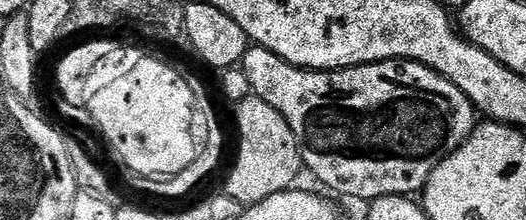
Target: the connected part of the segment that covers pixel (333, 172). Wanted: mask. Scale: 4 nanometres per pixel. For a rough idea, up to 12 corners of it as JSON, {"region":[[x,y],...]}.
{"region":[[248,46],[252,96],[347,199],[418,196],[477,126],[424,63],[308,71]]}

